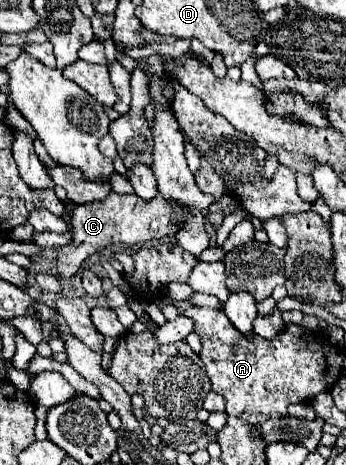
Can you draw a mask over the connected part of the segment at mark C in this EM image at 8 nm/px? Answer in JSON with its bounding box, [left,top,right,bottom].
[55,192,175,278]

